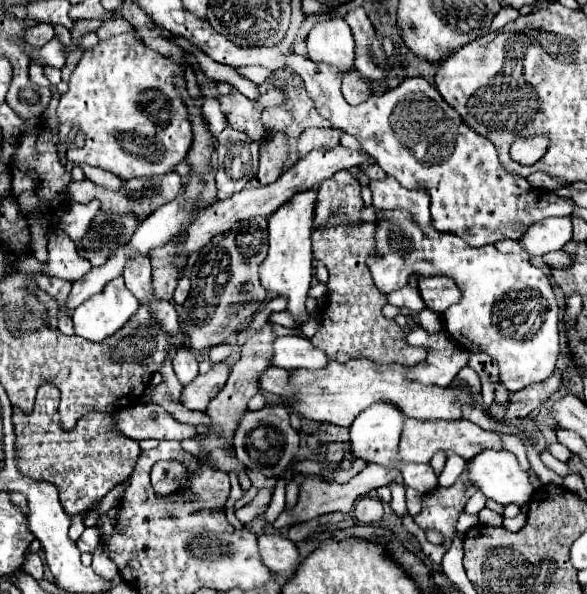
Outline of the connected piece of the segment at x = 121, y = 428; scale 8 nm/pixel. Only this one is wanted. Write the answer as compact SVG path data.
M134 405L122 409L114 415L116 433L130 439L176 439L182 441L186 437L194 437L196 429L192 425L178 423L168 411L160 405Z

